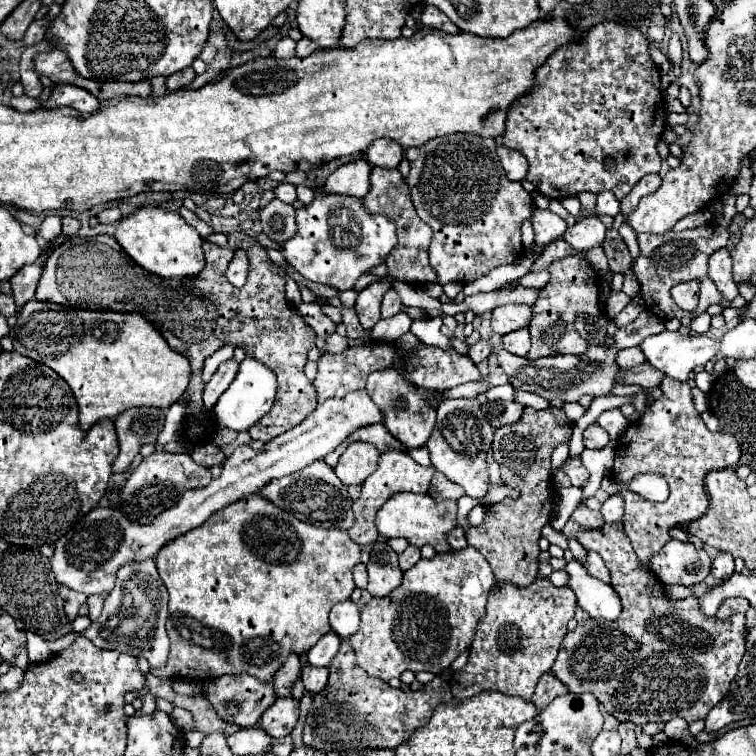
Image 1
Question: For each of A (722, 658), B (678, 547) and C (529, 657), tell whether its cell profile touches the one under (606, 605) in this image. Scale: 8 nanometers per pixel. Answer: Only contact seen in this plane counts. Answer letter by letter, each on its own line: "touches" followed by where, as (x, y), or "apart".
A: touches (620, 605)
B: apart
C: touches (573, 593)

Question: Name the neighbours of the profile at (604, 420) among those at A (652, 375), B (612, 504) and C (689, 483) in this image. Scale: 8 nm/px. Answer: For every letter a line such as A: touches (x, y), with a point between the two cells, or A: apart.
A: apart
B: apart
C: touches (623, 432)

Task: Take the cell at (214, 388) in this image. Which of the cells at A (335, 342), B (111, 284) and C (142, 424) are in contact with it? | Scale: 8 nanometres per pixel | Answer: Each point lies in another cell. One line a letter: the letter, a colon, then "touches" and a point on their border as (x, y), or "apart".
A: apart
B: touches (202, 398)
C: apart

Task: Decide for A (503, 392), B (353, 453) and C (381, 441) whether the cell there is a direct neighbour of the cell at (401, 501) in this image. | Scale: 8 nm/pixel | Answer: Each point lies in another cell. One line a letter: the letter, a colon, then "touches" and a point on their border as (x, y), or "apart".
A: apart
B: apart
C: apart

